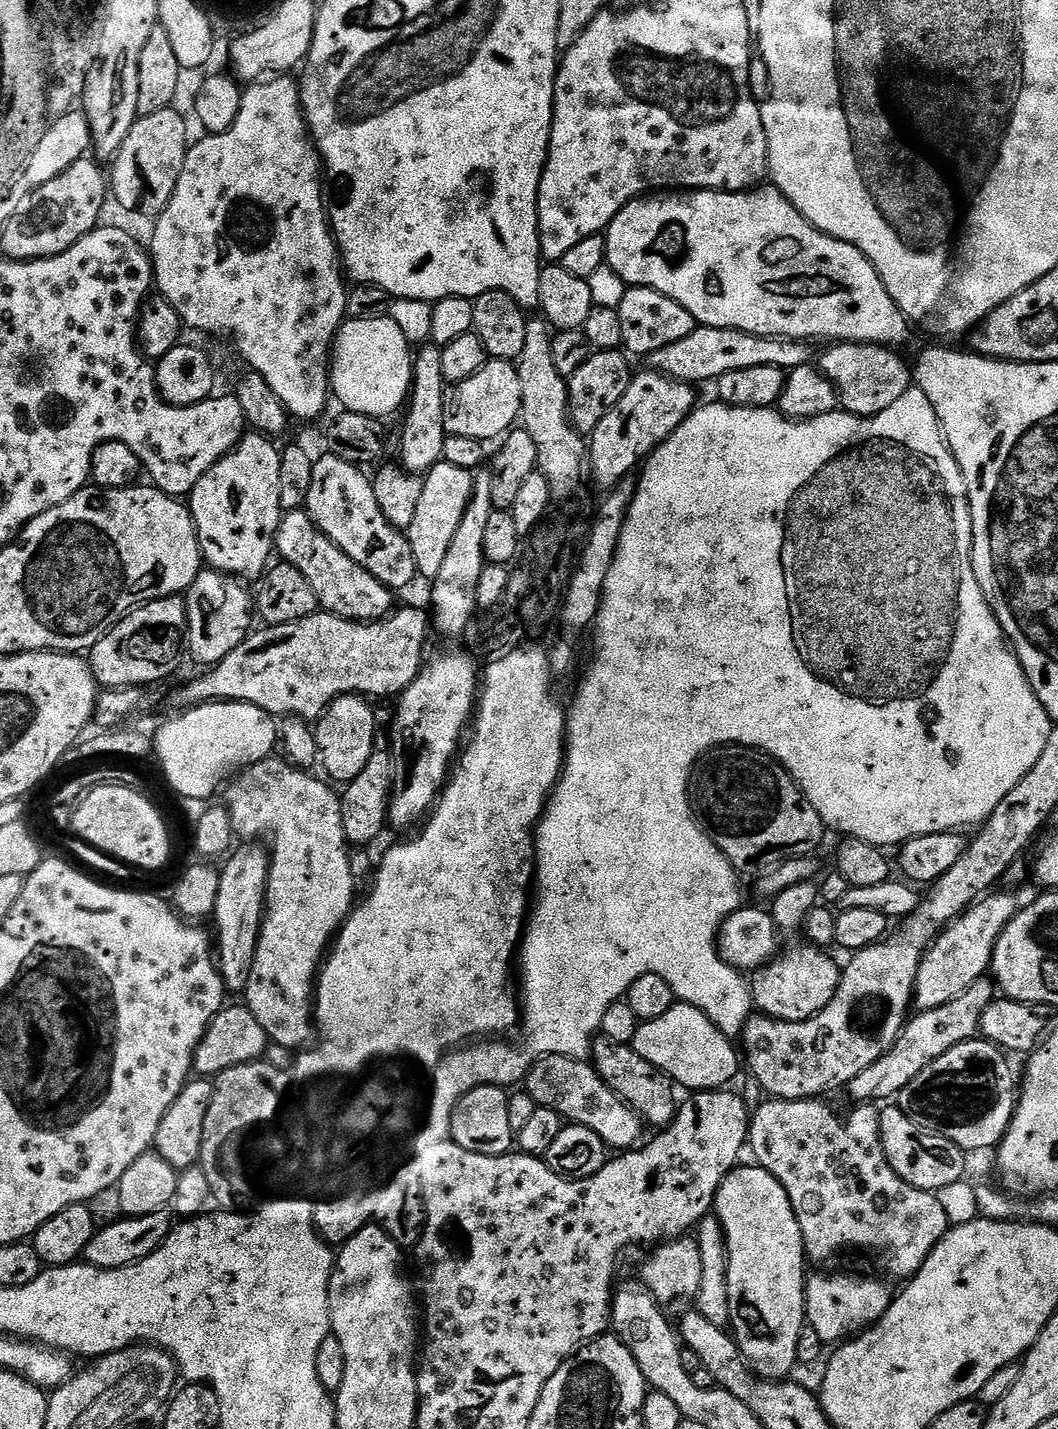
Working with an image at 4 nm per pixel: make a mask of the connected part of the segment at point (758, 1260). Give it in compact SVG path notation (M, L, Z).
M759 1166L744 1167L733 1168L732 1173L725 1178L714 1205L715 1219L720 1221L727 1244L730 1332L740 1348L740 1355L747 1360L748 1367L757 1376L762 1376L765 1380L783 1380L793 1375L792 1367L797 1367L798 1334L802 1334L806 1327L806 1257L802 1230L782 1182L778 1182L774 1174Z

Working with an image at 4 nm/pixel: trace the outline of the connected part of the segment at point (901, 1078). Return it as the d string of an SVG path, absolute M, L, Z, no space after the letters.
M985 978L975 980L961 996L942 1006L917 1011L905 1024L893 1048L882 1054L882 1058L878 1058L874 1066L866 1066L866 1070L862 1070L858 1078L846 1085L846 1092L849 1092L856 1102L884 1102L880 1100L886 1099L887 1096L899 1097L900 1091L910 1086L910 1082L918 1078L918 1074L922 1074L922 1070L926 1070L930 1062L942 1058L946 1050L954 1050L954 1046L973 1039L979 1033L982 1014L986 1006L992 1004L993 999L993 981Z

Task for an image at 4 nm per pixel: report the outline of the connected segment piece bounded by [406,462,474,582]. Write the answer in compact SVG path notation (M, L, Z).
M443 462L435 464L423 477L422 498L418 498L418 510L414 514L414 522L410 522L406 530L406 535L410 550L414 550L416 571L421 577L425 576L425 581L435 580L438 570L442 570L446 550L450 550L450 542L462 523L462 514L466 514L466 506L472 497L473 479L473 473L469 469Z

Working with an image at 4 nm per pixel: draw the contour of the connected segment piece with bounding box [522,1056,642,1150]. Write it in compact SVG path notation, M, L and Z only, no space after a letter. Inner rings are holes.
M541 1056L528 1069L528 1074L522 1081L522 1088L534 1098L539 1107L554 1110L564 1117L565 1121L594 1130L594 1134L598 1134L598 1138L602 1138L602 1142L607 1144L609 1149L632 1150L641 1143L640 1116L629 1104L616 1096L614 1090L606 1086L606 1082L602 1082L602 1078L588 1060Z

